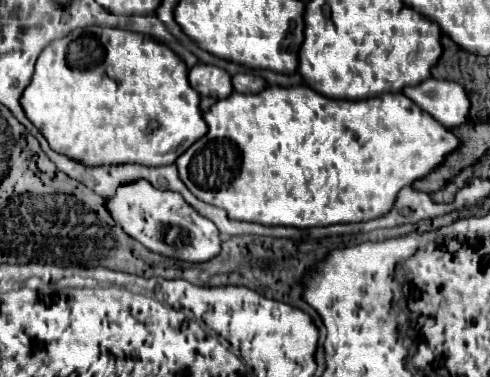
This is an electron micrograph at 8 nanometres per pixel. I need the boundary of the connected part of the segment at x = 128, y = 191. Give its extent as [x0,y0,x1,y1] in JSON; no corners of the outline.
[108,180,220,262]

